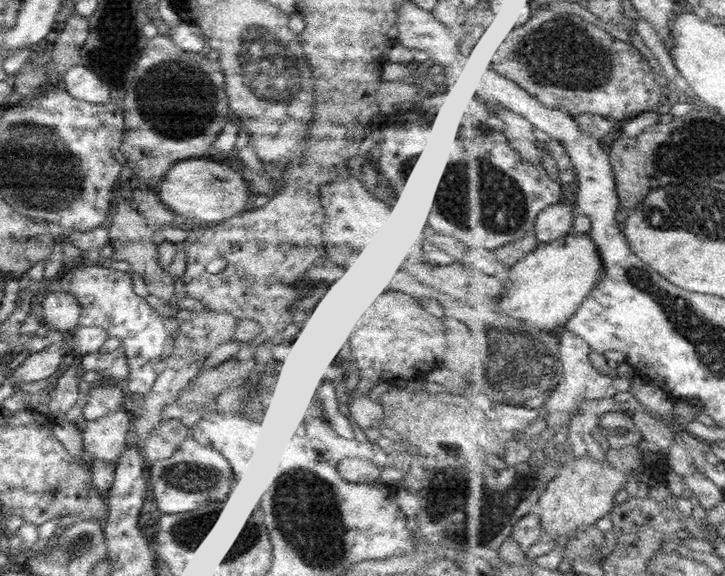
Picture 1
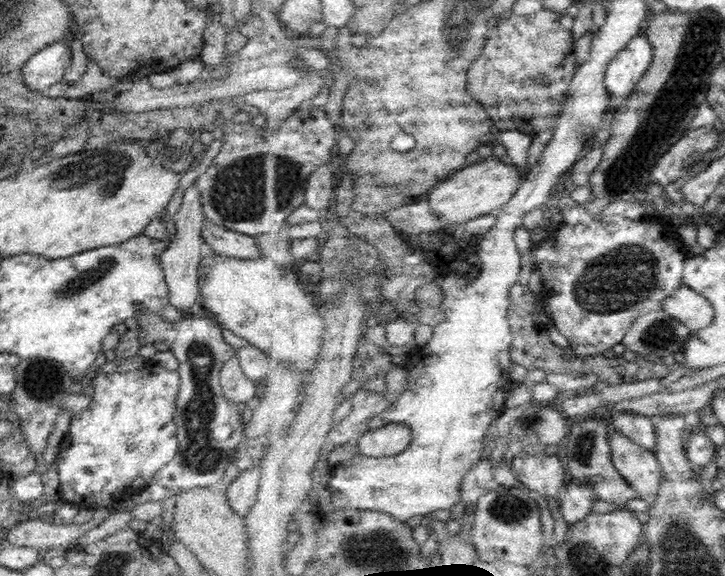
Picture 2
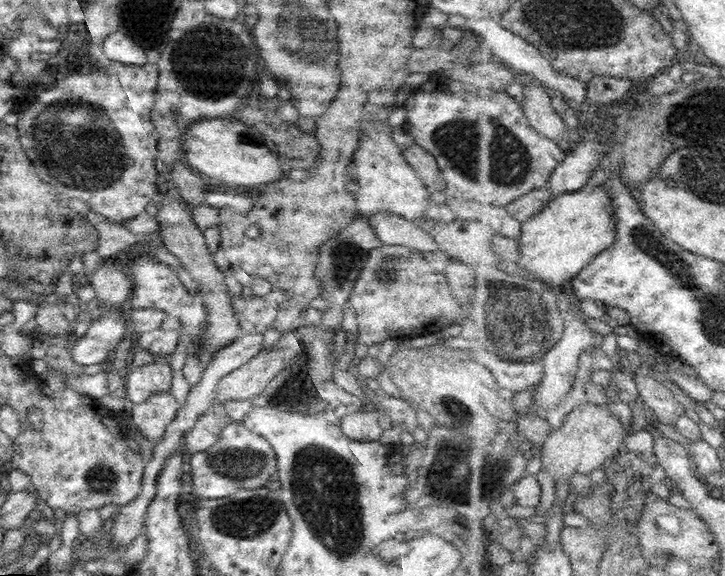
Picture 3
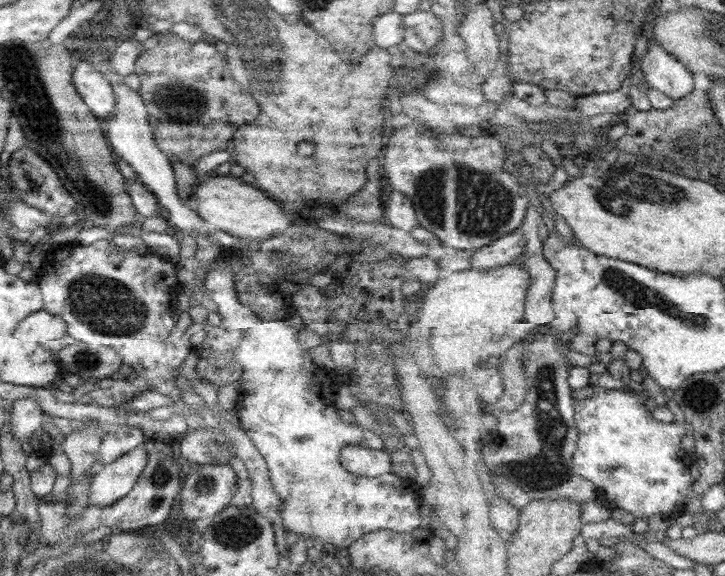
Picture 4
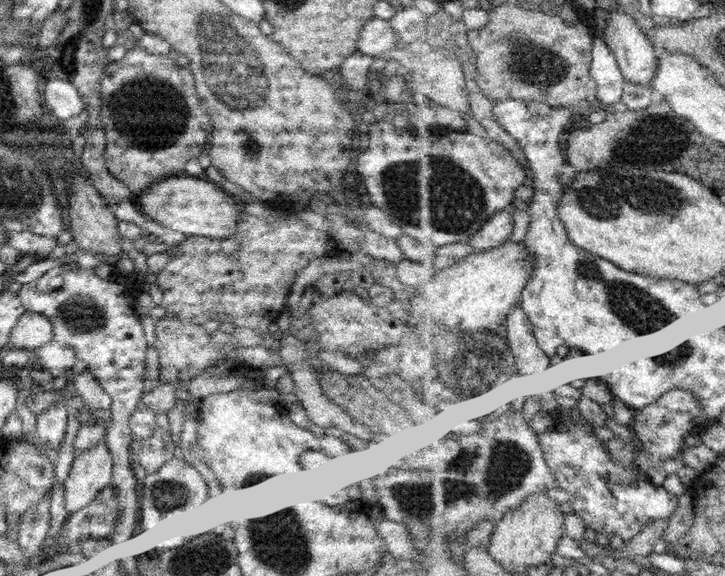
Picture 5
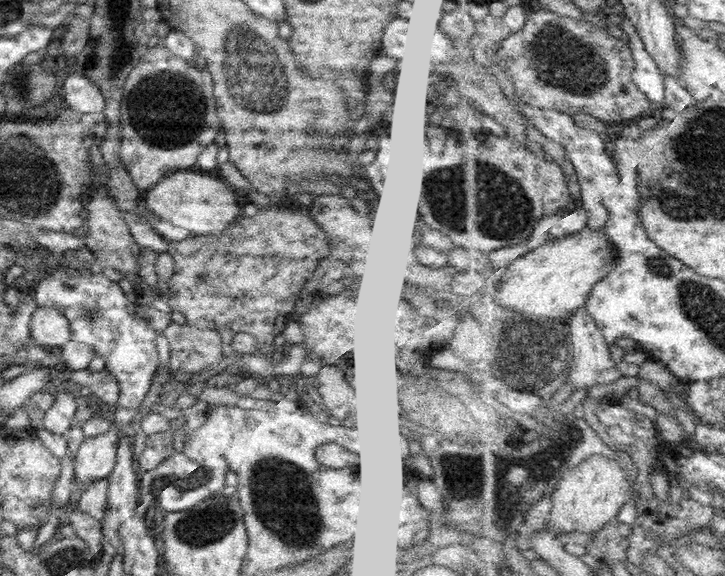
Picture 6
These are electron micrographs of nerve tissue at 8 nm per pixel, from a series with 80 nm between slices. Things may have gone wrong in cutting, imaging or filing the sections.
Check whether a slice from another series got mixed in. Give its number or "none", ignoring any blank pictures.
none

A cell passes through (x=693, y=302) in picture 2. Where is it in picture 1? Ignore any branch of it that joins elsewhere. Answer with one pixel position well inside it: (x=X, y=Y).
(x=60, y=311)

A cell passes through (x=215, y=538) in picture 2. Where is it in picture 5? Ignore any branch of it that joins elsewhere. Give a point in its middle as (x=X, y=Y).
(x=525, y=539)

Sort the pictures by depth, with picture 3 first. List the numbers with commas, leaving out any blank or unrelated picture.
3, 1, 6, 5, 4, 2

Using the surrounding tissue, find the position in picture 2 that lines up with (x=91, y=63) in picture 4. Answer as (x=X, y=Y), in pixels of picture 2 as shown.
(x=626, y=40)

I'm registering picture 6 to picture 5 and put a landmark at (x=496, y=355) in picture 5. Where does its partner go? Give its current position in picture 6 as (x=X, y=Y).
(x=554, y=346)

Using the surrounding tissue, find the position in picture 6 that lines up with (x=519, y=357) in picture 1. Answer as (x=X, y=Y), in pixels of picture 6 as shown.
(x=528, y=344)

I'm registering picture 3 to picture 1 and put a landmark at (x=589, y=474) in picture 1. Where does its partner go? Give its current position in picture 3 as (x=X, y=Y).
(x=588, y=431)

